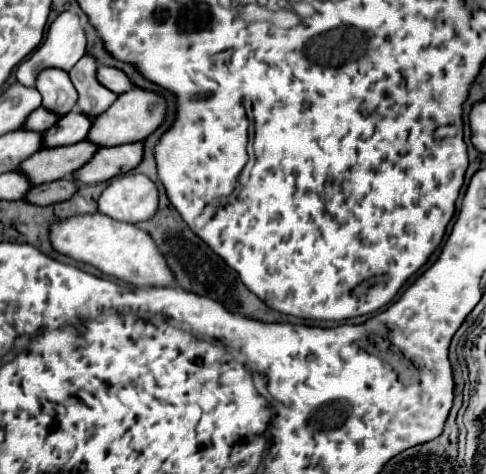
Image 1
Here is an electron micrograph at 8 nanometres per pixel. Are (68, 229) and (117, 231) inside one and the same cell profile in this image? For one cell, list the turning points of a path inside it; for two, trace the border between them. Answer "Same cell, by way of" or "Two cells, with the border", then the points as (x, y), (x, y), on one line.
Same cell, by way of (94, 233)

